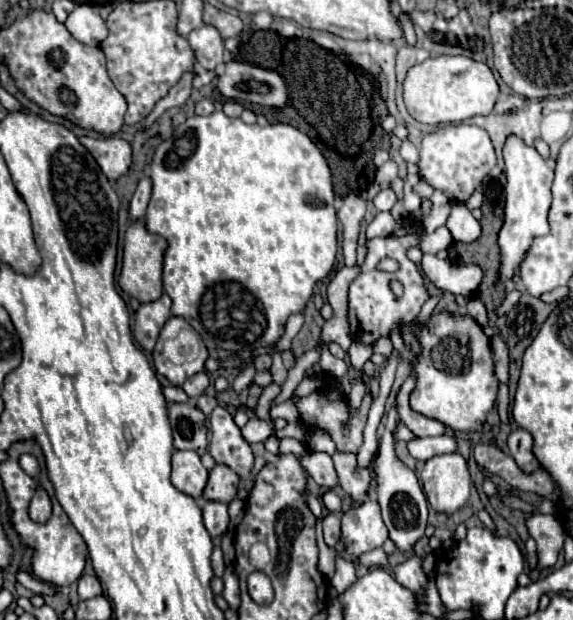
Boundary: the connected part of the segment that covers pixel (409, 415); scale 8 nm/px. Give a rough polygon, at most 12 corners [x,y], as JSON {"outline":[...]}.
{"outline":[[409,377],[399,391],[397,409],[401,421],[417,435],[443,435],[445,425],[415,413],[409,393],[415,387]]}

